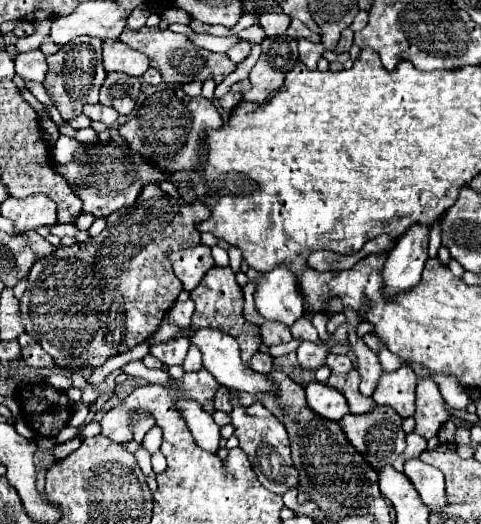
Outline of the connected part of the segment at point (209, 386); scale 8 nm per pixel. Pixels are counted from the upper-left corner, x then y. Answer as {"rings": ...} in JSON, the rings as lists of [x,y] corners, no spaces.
{"rings":[[[200,369],[196,373],[186,373],[182,379],[176,381],[176,385],[180,385],[186,391],[186,395],[195,401],[209,401],[220,389],[216,379],[212,375],[208,375],[208,371],[204,371],[204,369]]]}

